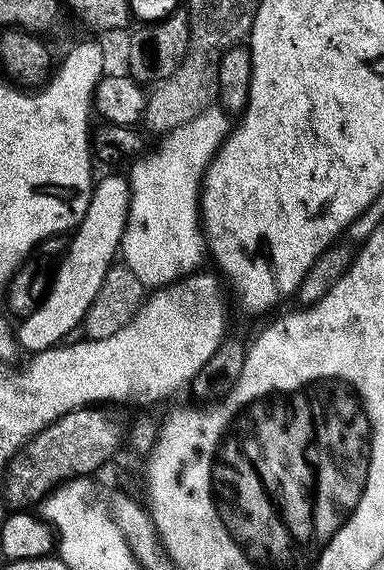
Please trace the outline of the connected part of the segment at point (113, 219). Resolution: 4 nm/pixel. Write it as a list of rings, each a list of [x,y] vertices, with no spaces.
[[[110,173],[107,177],[99,176],[94,189],[88,194],[86,210],[73,230],[74,238],[52,273],[46,298],[32,311],[32,315],[21,318],[16,325],[16,336],[19,350],[27,354],[43,353],[54,345],[61,345],[71,336],[70,332],[81,326],[86,318],[88,307],[92,307],[92,299],[96,299],[96,291],[104,283],[104,275],[108,275],[111,265],[115,264],[122,248],[122,236],[128,223],[130,210],[130,183],[125,176]]]

